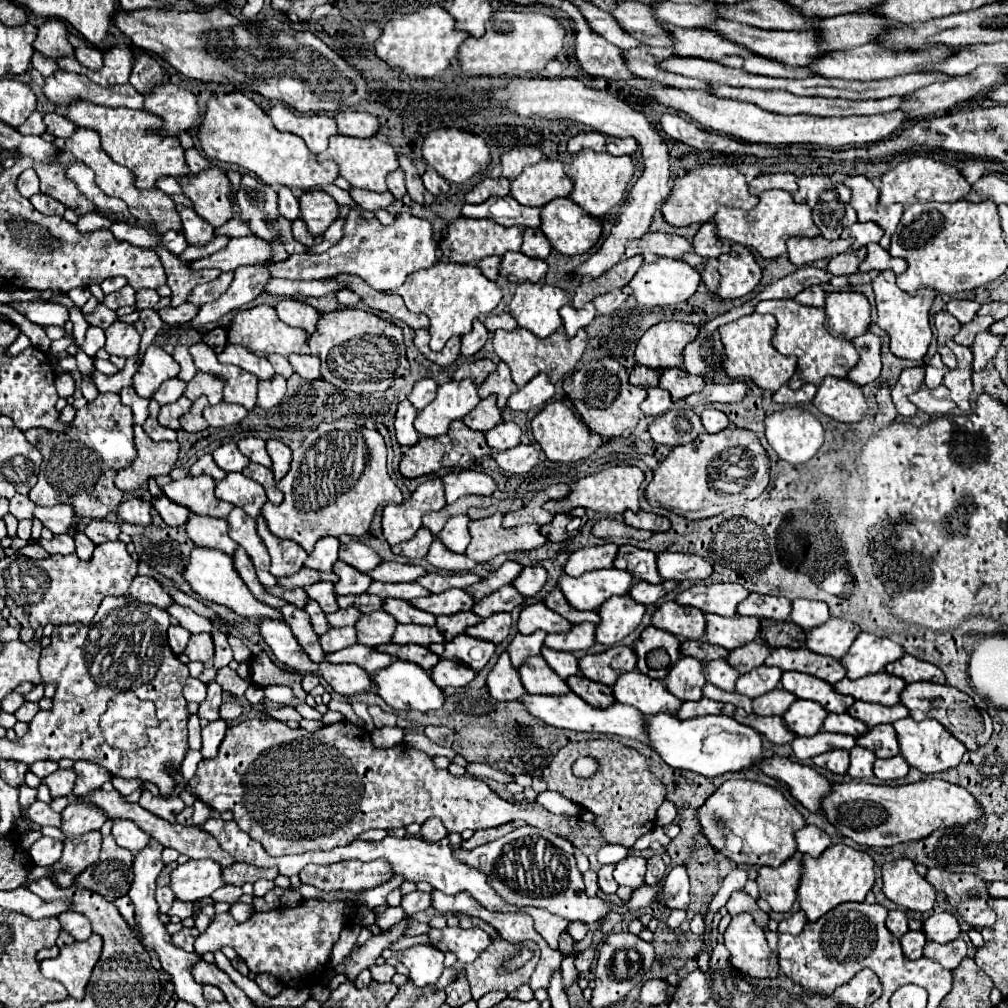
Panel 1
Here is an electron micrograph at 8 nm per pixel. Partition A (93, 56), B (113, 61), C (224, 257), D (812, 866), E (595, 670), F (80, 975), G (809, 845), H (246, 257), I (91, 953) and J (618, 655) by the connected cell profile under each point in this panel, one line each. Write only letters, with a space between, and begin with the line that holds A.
A
B
C H
D
E J
F I
G

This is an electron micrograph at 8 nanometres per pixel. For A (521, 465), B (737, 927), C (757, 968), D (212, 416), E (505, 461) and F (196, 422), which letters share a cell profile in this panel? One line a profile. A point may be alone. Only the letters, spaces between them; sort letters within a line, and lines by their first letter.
A E
B C
D
F

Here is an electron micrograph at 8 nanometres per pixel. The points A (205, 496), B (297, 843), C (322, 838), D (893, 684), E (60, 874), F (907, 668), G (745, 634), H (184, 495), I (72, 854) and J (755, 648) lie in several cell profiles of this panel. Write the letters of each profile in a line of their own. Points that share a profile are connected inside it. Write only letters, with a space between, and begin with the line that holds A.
A H
B C
D
E I
F
G
J

